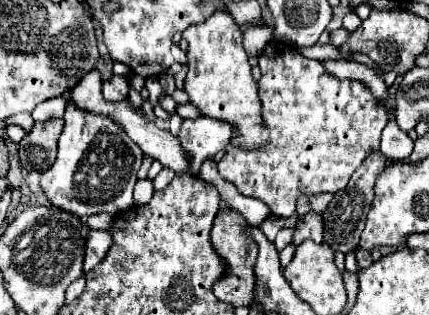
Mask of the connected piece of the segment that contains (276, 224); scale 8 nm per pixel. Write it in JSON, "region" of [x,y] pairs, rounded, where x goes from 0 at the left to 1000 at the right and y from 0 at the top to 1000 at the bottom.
{"region":[[[632,679],[627,692],[618,692],[618,698],[604,711],[604,724],[608,724],[608,737],[636,768],[636,762],[641,762],[641,743],[646,743],[650,730],[660,730],[660,724],[683,724],[688,705],[692,705],[692,679],[683,679],[683,686],[674,686],[674,692],[655,692],[655,686]]]}

